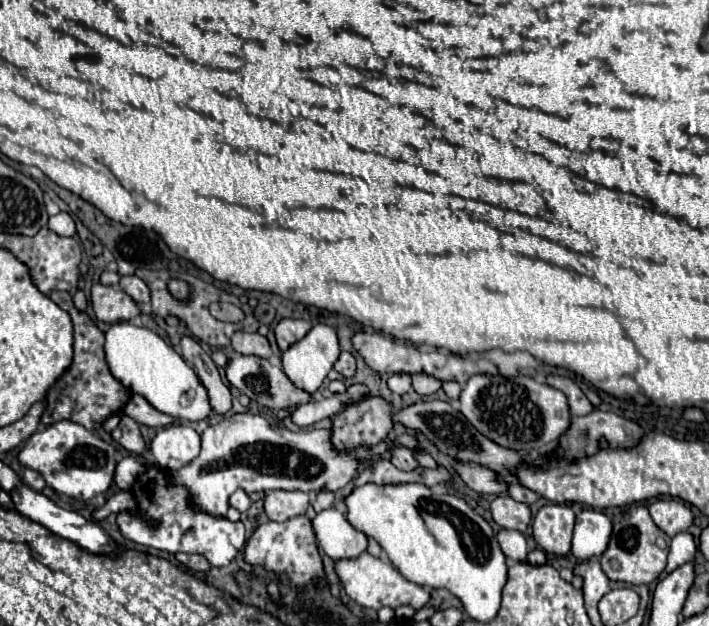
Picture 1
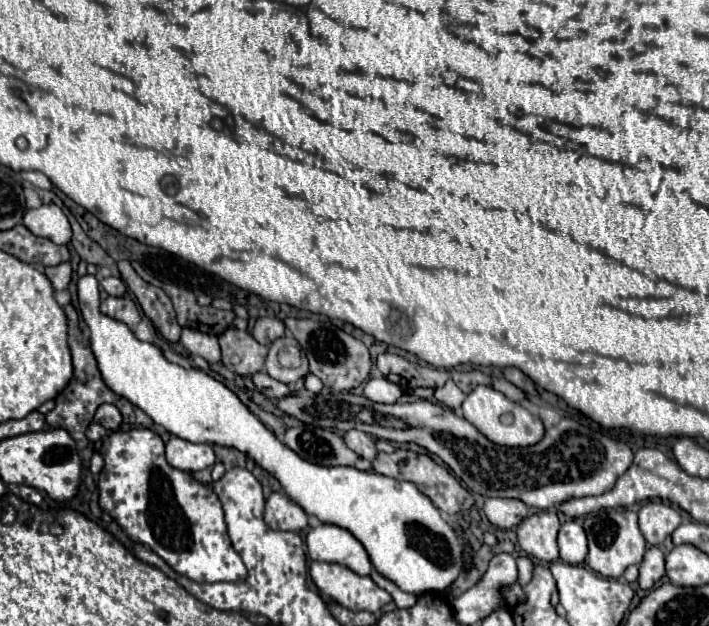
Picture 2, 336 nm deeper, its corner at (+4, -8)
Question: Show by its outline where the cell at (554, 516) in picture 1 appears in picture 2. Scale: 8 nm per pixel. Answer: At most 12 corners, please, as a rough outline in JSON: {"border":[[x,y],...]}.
{"border":[[540,510],[522,520],[518,544],[544,562],[560,558],[560,520]]}

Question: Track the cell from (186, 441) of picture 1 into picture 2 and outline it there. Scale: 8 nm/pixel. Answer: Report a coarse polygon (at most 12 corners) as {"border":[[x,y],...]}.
{"border":[[166,442],[170,466],[198,472],[216,462],[210,444]]}

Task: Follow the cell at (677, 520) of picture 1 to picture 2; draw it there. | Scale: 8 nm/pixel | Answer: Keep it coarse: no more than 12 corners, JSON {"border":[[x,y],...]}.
{"border":[[660,502],[638,512],[640,530],[650,546],[660,546],[682,522]]}

